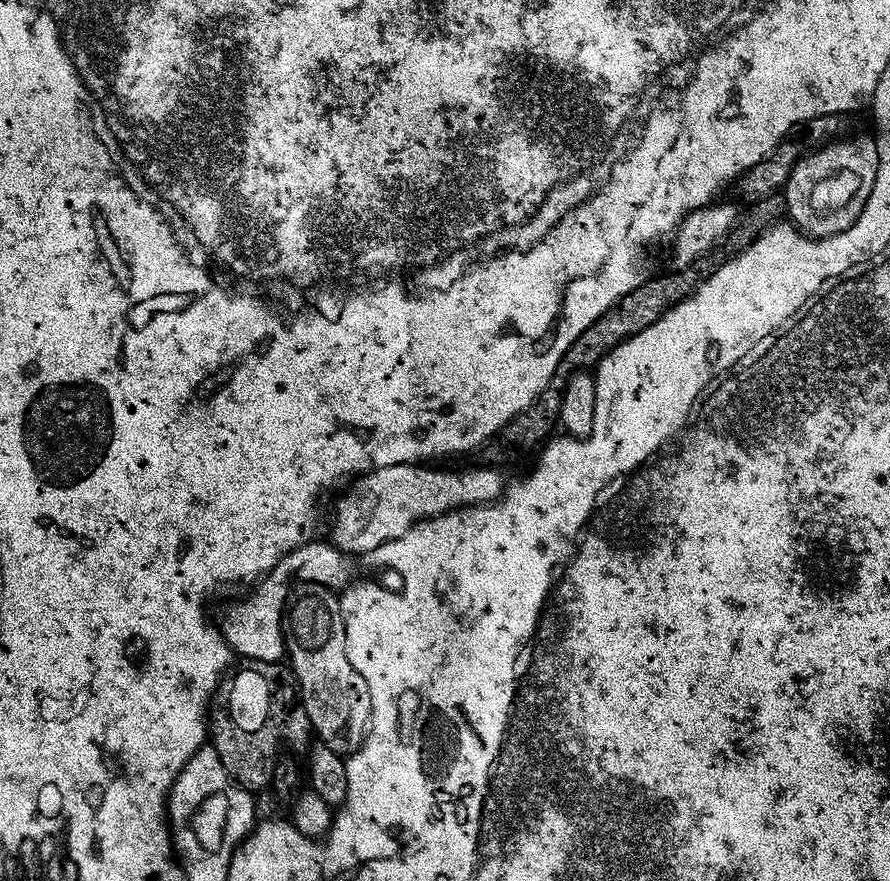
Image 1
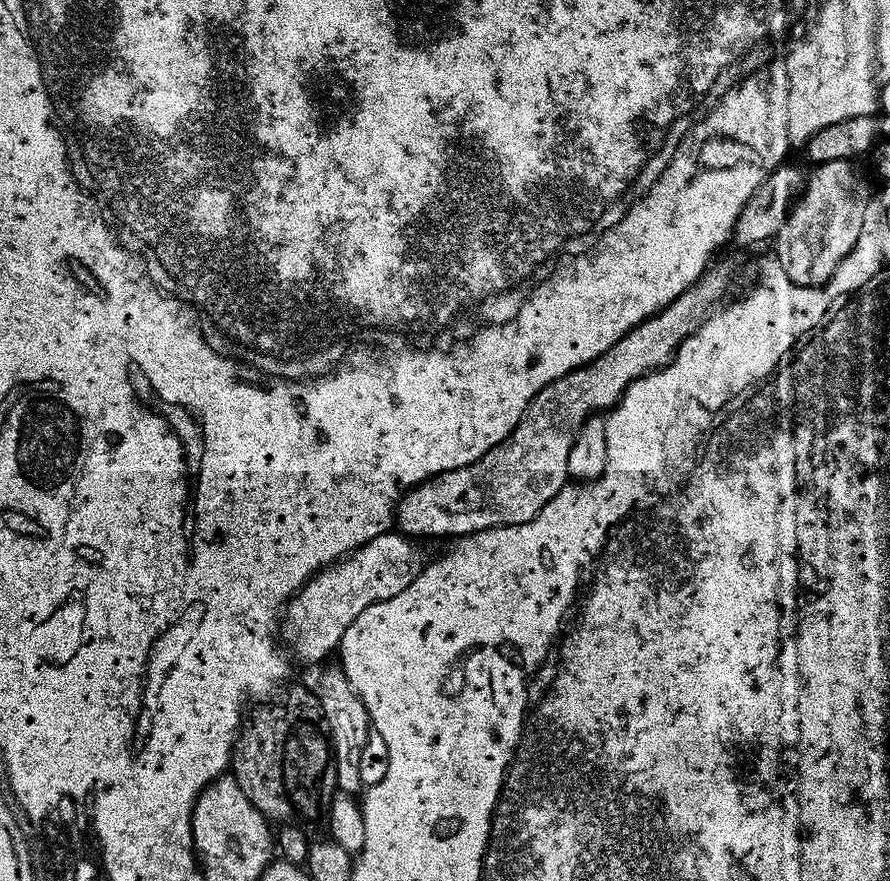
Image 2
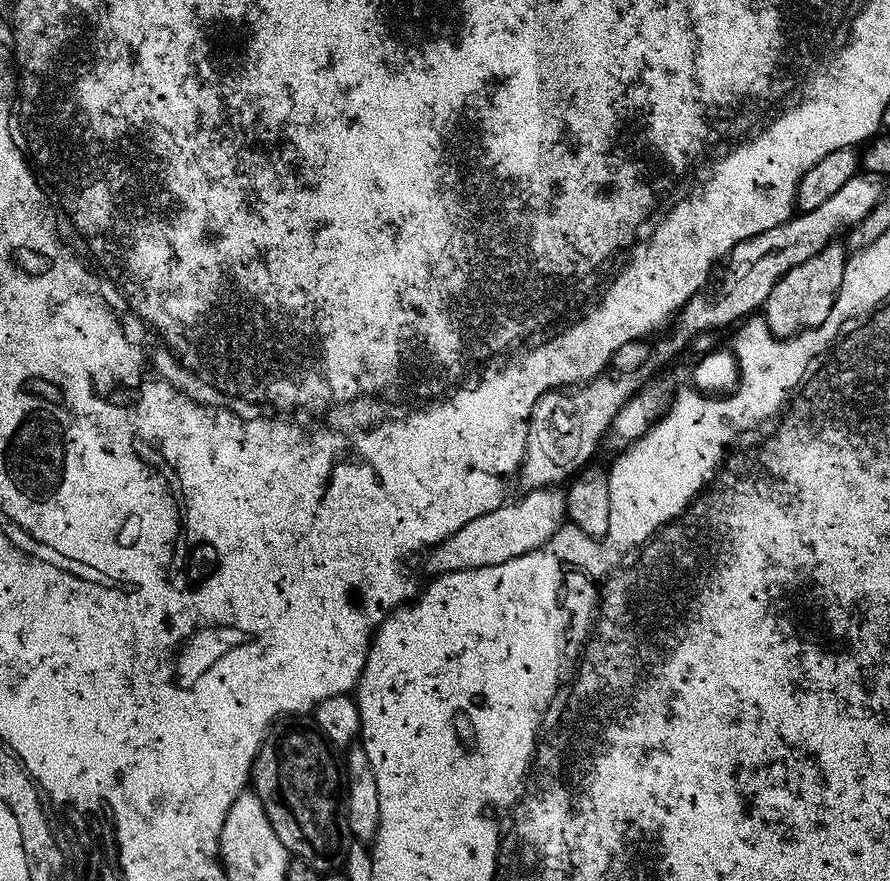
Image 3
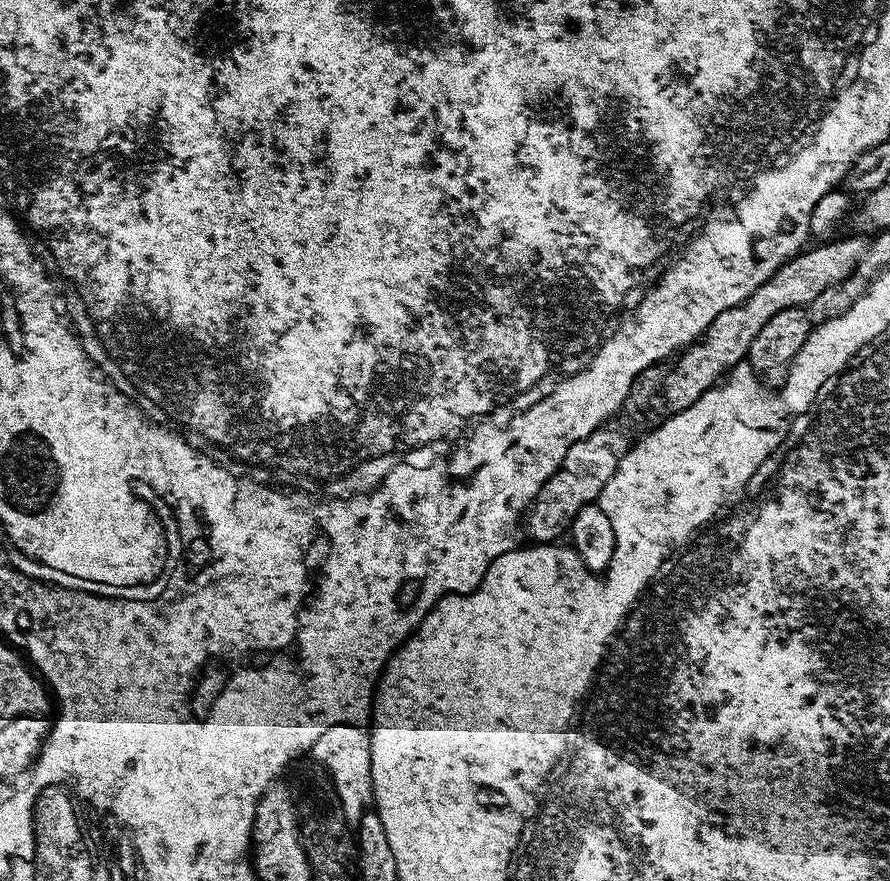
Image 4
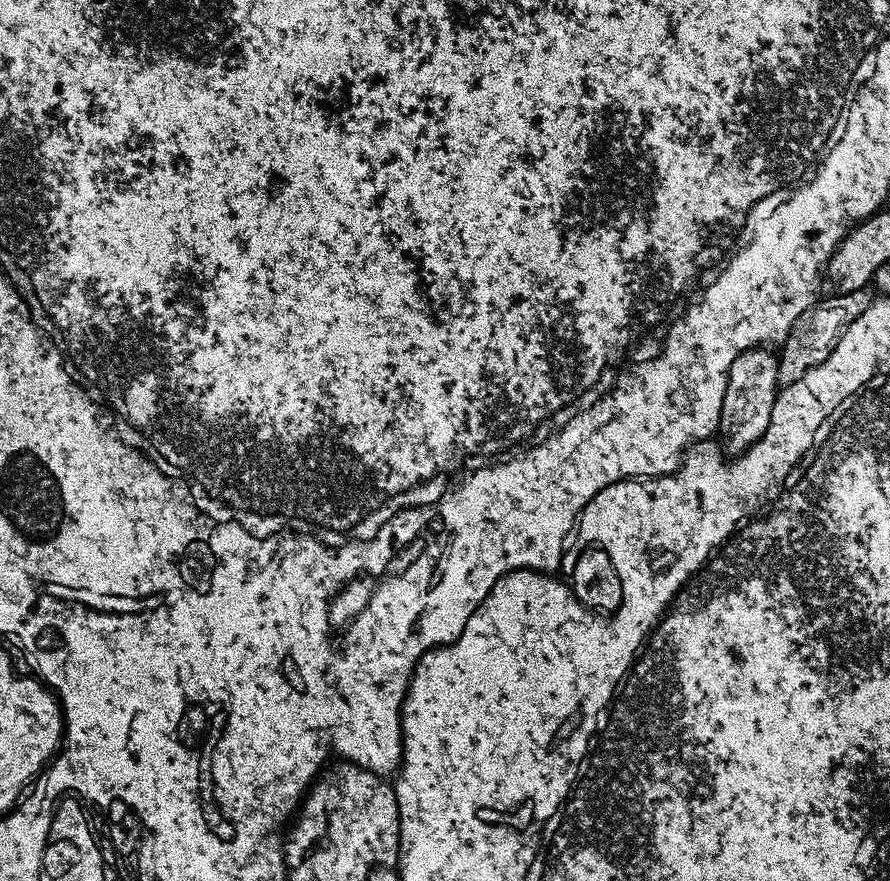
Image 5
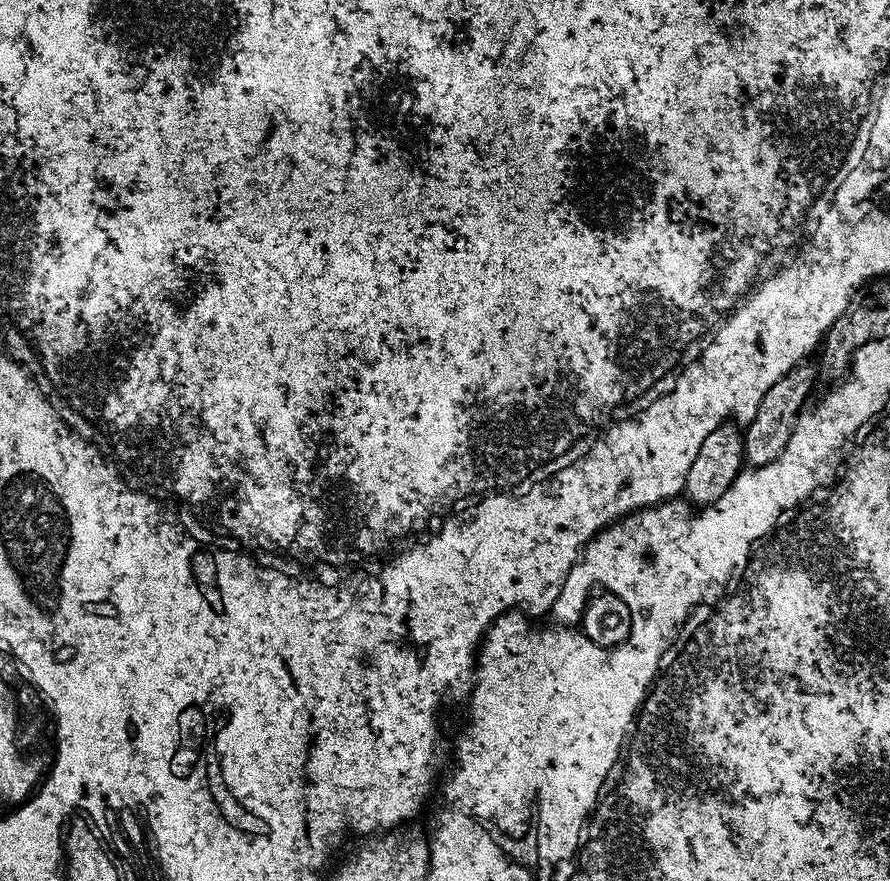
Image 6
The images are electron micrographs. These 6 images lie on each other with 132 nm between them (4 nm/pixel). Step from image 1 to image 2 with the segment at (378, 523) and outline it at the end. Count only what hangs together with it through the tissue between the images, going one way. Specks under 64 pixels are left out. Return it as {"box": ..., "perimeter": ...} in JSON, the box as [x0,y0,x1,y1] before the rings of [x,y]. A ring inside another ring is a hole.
{"box":[394,264,732,538],"perimeter":[[[715,264],[705,268],[704,273],[681,296],[674,298],[674,302],[670,302],[665,308],[630,329],[621,340],[614,342],[610,350],[538,390],[536,397],[528,403],[528,408],[518,426],[514,426],[512,433],[501,444],[494,445],[490,451],[482,454],[482,458],[461,468],[438,474],[431,480],[424,480],[421,484],[407,489],[401,495],[394,513],[399,531],[409,538],[421,538],[420,536],[459,538],[469,536],[472,532],[530,522],[535,518],[542,510],[542,506],[546,506],[546,502],[550,502],[550,498],[554,498],[554,494],[558,494],[558,490],[562,490],[565,484],[569,483],[570,446],[574,446],[574,438],[580,427],[590,416],[615,408],[622,394],[630,386],[630,382],[646,375],[647,372],[669,364],[676,355],[680,343],[687,336],[696,333],[713,309],[725,299],[723,296],[727,294],[728,287],[732,284],[732,268],[728,264]]]}

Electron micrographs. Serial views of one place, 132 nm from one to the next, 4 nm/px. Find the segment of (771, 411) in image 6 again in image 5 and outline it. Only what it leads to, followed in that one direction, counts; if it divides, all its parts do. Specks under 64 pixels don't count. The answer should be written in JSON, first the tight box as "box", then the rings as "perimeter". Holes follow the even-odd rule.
{"box":[778,287,874,386],"perimeter":[[[871,287],[859,288],[853,292],[840,292],[836,296],[817,299],[790,326],[788,336],[778,348],[778,385],[787,386],[798,382],[802,374],[822,366],[830,354],[834,354],[834,346],[842,342],[842,334],[850,330],[850,322],[862,318],[865,310],[872,305],[874,292]]]}

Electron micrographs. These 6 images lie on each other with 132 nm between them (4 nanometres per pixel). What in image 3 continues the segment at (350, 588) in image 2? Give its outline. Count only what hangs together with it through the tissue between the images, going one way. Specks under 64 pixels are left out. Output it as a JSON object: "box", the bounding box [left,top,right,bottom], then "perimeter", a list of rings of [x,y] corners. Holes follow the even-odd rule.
{"box":[423,486,568,577],"perimeter":[[[560,486],[534,488],[525,491],[521,500],[516,500],[513,504],[505,502],[499,508],[466,522],[462,530],[458,530],[441,544],[427,549],[423,557],[425,570],[432,572],[433,577],[442,576],[446,572],[465,572],[471,568],[501,564],[510,558],[544,547],[544,543],[559,528],[565,527],[568,503],[564,500],[564,494],[565,489]]]}

